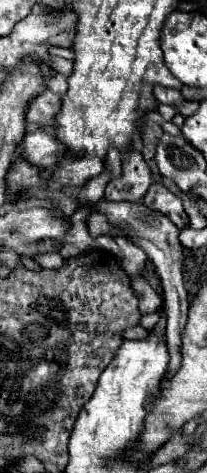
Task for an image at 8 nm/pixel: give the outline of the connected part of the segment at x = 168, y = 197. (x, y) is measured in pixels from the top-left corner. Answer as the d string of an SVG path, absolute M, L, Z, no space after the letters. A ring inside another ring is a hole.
M151 183L149 191L143 197L143 203L149 209L167 215L179 229L189 225L189 217L187 217L185 209L183 209L181 197L175 195L171 189L167 189L163 183Z

